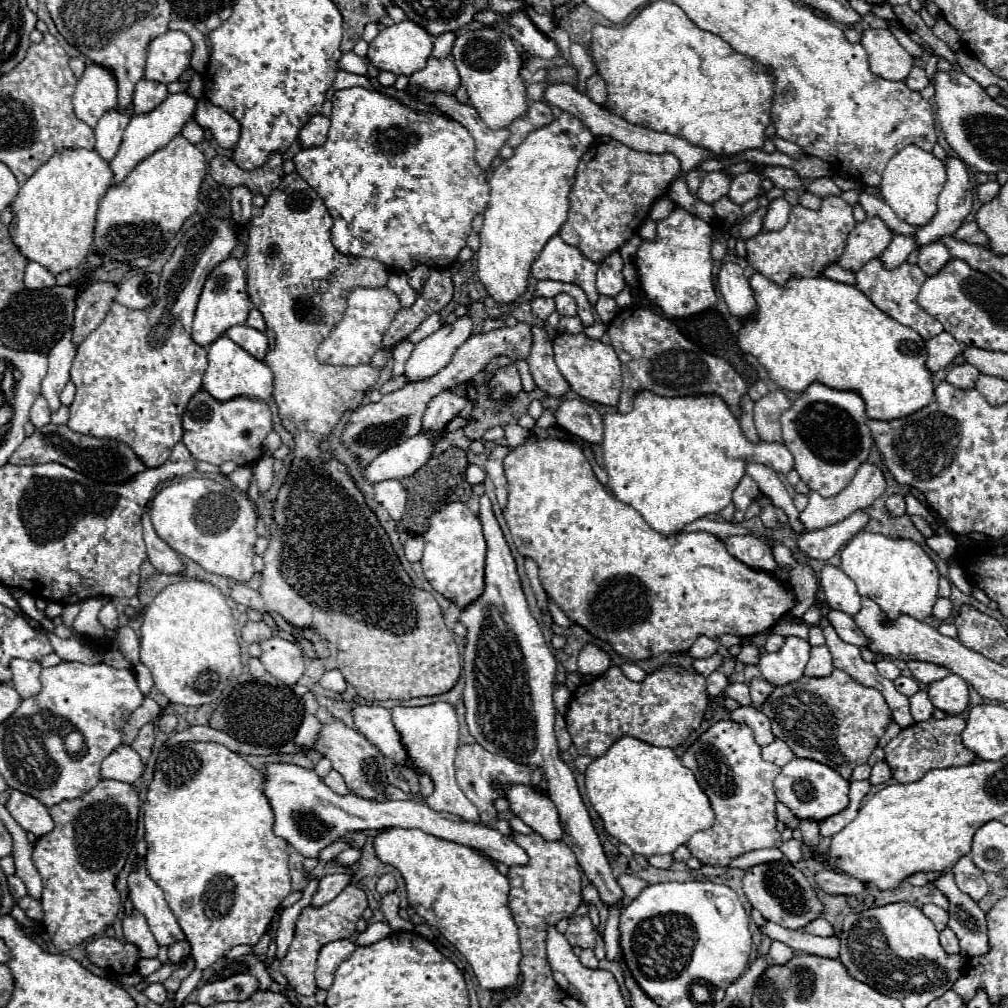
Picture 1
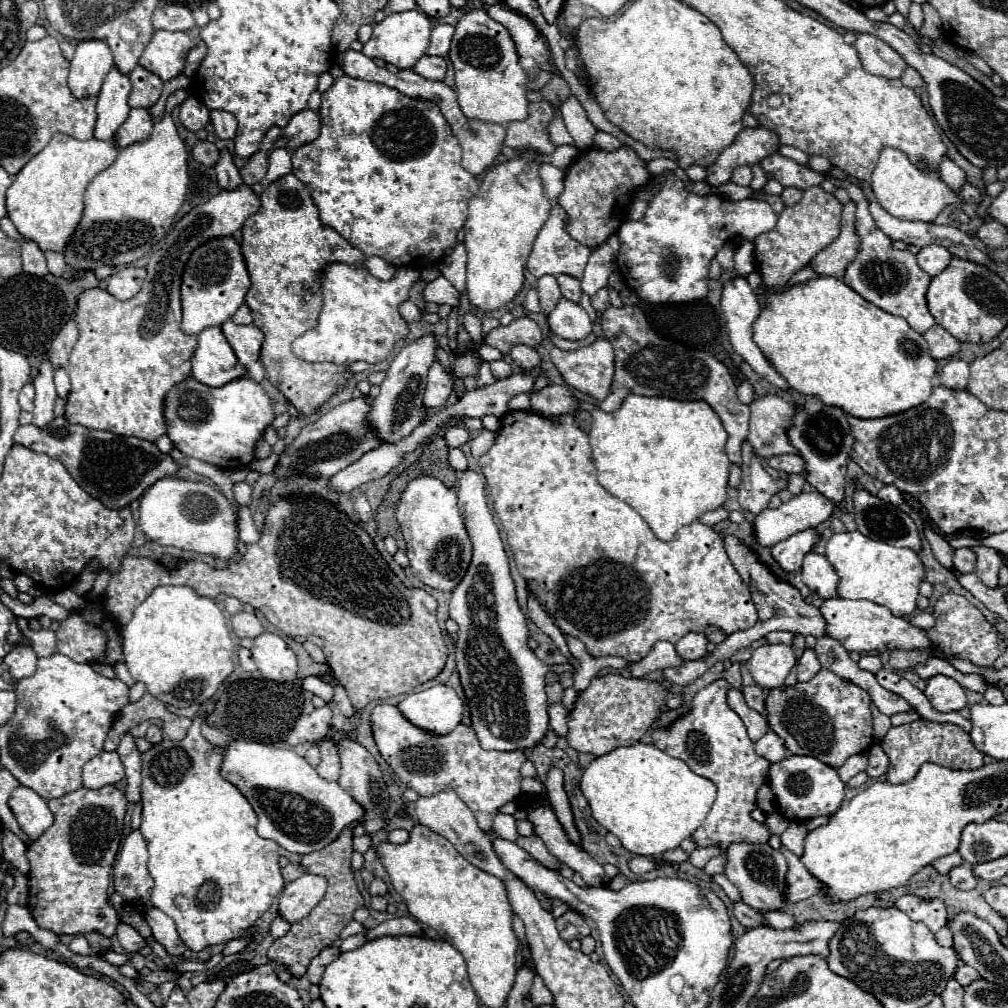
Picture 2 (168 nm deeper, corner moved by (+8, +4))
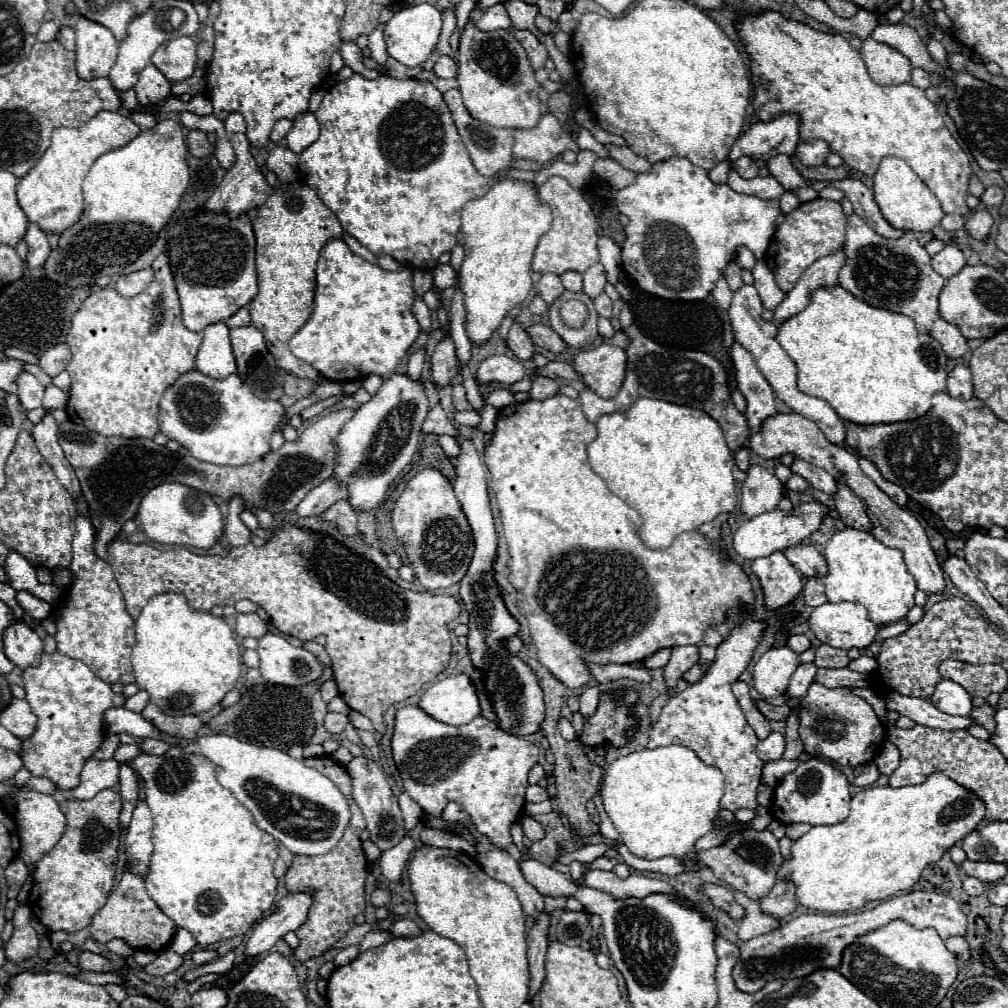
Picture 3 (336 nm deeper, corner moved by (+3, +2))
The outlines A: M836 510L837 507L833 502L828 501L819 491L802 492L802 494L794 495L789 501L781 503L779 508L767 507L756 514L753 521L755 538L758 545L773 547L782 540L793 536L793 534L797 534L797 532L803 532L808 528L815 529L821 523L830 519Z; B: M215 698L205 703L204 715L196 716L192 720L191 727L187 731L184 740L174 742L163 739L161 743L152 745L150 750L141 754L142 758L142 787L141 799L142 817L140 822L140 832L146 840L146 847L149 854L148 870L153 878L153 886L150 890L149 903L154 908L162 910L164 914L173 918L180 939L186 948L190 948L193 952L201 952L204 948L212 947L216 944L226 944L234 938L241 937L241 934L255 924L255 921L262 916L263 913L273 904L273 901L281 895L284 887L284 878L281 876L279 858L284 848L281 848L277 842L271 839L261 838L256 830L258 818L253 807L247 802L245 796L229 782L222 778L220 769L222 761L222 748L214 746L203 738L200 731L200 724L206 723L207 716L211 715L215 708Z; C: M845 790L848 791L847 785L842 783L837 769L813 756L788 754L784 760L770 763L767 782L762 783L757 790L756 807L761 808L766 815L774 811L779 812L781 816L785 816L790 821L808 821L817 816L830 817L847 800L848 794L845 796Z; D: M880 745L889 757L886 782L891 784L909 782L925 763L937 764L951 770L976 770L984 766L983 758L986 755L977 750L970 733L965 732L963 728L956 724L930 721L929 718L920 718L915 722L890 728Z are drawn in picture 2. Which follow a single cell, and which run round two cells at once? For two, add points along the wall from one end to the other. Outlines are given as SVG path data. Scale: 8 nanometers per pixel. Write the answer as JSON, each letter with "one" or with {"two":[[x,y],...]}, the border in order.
{"A":"one","B":"one","C":{"two":[[767,782],[773,794],[773,804],[776,810]]},"D":"one"}

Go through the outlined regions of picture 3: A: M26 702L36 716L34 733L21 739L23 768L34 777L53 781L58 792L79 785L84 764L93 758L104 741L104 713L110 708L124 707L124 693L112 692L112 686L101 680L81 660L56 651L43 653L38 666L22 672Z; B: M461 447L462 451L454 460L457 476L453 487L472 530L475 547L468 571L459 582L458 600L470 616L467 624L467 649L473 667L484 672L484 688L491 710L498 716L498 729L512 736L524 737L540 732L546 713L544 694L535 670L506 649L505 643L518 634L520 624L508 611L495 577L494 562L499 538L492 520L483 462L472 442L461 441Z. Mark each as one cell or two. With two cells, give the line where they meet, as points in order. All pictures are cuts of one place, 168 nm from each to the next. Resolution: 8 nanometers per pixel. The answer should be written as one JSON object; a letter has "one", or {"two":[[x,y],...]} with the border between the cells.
{"A":"one","B":"one"}

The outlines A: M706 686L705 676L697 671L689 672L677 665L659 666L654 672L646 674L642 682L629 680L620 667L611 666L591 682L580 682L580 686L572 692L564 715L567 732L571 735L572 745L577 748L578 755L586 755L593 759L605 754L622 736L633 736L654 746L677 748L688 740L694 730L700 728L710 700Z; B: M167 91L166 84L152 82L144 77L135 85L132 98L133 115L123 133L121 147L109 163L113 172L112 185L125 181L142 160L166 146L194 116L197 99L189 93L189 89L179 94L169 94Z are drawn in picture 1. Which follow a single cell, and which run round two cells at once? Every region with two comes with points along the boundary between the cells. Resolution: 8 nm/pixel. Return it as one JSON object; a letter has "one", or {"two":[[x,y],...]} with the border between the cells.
{"A":"one","B":{"two":[[168,93],[154,108],[146,113],[133,115]]}}

